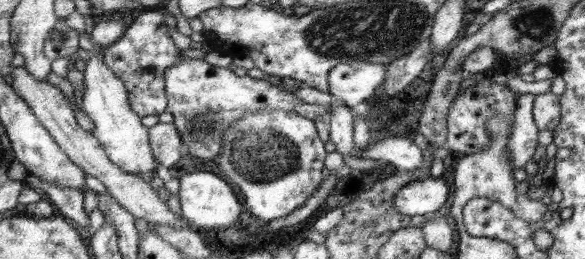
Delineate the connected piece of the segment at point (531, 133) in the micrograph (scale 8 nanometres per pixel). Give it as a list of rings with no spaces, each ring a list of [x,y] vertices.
[[[535,95],[517,96],[516,109],[512,116],[511,140],[508,142],[508,156],[512,159],[514,168],[521,168],[531,160],[537,143],[539,127],[532,115]]]

